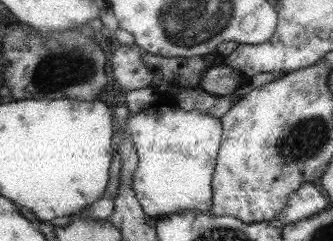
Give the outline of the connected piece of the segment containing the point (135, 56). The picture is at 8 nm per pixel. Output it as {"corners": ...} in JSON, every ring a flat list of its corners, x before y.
{"corners":[[115,44,115,52,111,58,111,74,118,86,125,91,152,86,153,72,143,62,142,51,142,48,135,44]]}

